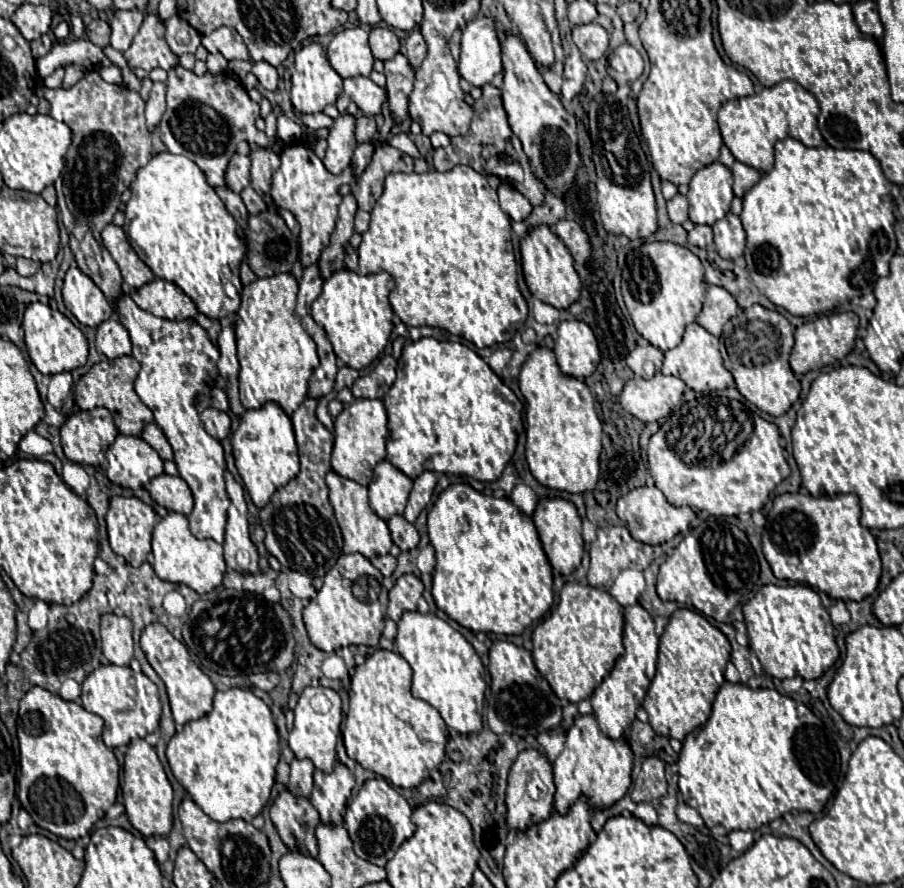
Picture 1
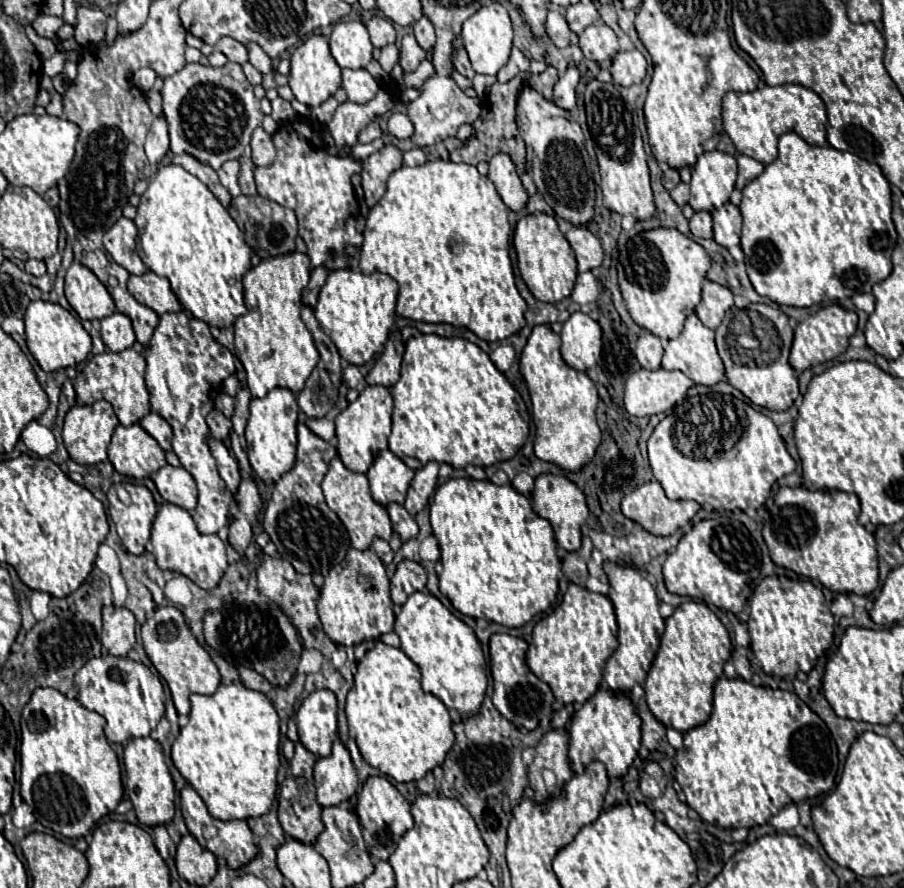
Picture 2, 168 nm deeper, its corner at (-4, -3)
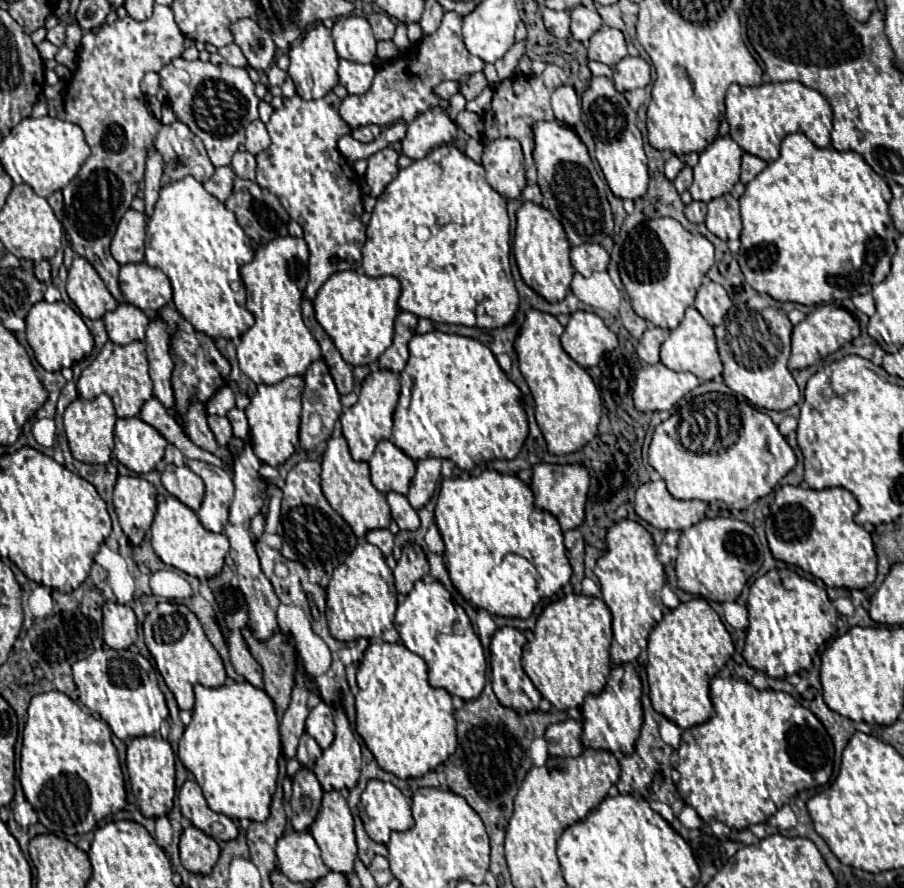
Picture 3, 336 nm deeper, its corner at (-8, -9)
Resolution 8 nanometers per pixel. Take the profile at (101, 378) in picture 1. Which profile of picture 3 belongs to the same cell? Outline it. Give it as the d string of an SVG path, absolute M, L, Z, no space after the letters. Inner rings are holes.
M108 341L104 345L104 349L98 353L98 357L92 361L92 365L88 365L82 371L76 387L78 387L80 397L86 401L92 401L100 393L106 393L116 407L116 415L122 419L138 417L142 405L146 401L150 401L150 397L152 397L152 381L148 375L148 361L146 361L146 353L144 353L144 343L134 341L130 345L114 345Z

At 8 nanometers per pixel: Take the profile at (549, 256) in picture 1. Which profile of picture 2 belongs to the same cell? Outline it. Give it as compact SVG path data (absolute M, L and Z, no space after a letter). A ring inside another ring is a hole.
M532 213L520 217L514 229L514 249L518 255L520 275L538 301L560 303L562 299L570 297L570 291L576 283L574 251L570 251L570 243L566 243L566 237L560 233L552 215Z

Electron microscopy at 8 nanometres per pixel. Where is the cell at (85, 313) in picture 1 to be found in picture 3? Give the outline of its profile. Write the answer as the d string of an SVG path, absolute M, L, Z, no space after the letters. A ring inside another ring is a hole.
M78 255L74 257L74 263L68 271L66 291L86 319L102 319L108 311L118 307L116 299L110 295L96 269Z

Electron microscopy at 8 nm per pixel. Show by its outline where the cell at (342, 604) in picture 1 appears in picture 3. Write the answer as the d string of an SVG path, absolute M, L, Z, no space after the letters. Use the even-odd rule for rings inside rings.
M360 541L350 557L338 569L334 569L334 575L326 587L326 619L332 637L346 643L362 637L380 637L386 643L398 643L400 635L394 629L394 613L398 605L396 597L394 577L382 551L366 541Z

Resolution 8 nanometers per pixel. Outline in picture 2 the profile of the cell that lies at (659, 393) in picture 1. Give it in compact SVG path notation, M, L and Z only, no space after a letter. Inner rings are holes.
M640 369L626 381L624 409L636 417L664 413L682 403L692 385L694 381L676 369Z

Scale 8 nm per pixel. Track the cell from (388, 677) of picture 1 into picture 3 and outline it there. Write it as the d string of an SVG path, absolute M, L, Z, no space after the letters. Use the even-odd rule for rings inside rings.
M374 641L366 653L364 653L364 659L358 667L358 687L360 687L360 693L356 695L356 731L358 735L364 739L366 747L372 751L376 763L380 769L388 771L388 773L394 773L396 777L400 779L414 779L414 777L424 777L428 771L436 769L440 763L444 763L456 749L456 719L454 719L454 709L452 709L452 697L444 691L444 689L434 689L430 687L428 683L428 667L426 663L412 651L408 651L404 645L398 645L398 643L378 643Z

